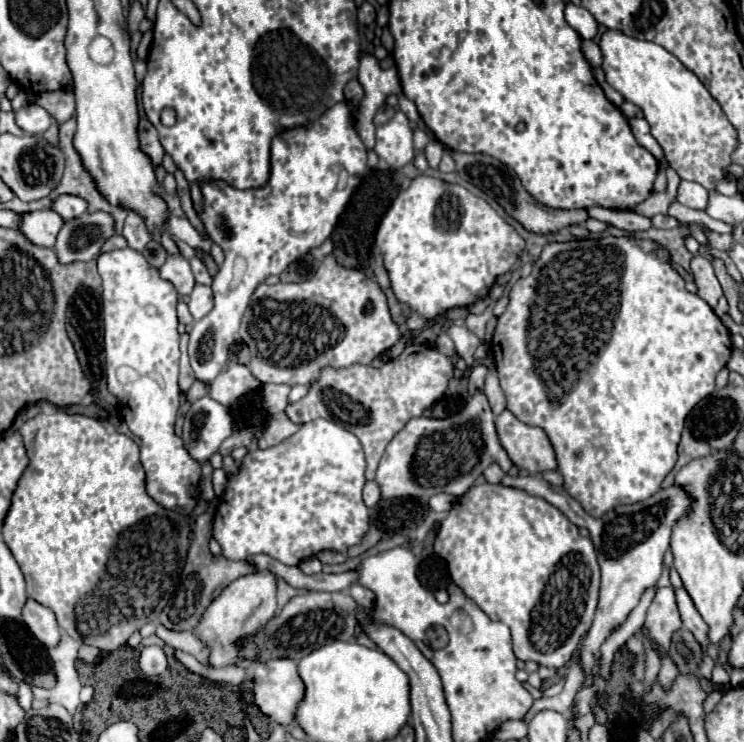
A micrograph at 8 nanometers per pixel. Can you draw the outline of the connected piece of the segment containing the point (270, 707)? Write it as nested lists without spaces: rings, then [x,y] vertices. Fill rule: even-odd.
[[[271,658],[255,664],[253,694],[255,704],[273,722],[291,722],[303,698],[303,680],[297,674],[297,662],[291,658]]]

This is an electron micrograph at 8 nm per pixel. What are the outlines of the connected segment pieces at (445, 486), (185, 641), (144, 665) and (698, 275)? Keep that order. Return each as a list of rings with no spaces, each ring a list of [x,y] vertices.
[[[477,390],[469,396],[465,408],[449,418],[437,420],[419,416],[409,420],[405,428],[389,442],[379,462],[375,480],[383,490],[383,498],[433,496],[439,492],[461,496],[491,464],[499,464],[503,472],[509,472],[513,466],[497,440],[487,396],[485,392]]]
[[[159,624],[157,636],[173,648],[193,654],[201,664],[207,664],[207,662],[203,662],[203,646],[199,646],[199,642],[195,642],[195,636],[191,632],[175,632],[175,630],[169,630],[163,624]]]
[[[145,646],[141,650],[139,666],[147,676],[157,676],[167,670],[167,656],[159,646]]]
[[[697,254],[693,260],[691,260],[691,272],[695,276],[695,286],[697,286],[697,296],[703,298],[713,310],[717,306],[717,300],[723,296],[721,292],[721,284],[713,272],[713,266],[711,262]]]

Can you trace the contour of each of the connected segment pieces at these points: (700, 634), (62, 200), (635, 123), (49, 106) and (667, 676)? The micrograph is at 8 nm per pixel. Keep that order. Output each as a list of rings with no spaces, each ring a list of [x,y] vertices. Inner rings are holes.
[[[675,588],[675,600],[677,600],[677,608],[679,608],[679,614],[681,614],[681,620],[683,620],[683,626],[687,626],[695,638],[701,642],[703,650],[707,648],[707,624],[699,618],[699,612],[695,610],[689,594],[685,588]]]
[[[61,194],[53,200],[51,208],[63,218],[63,220],[71,220],[77,218],[79,214],[83,214],[87,210],[87,202],[79,196],[71,196],[71,194]]]
[[[629,118],[627,120],[629,122],[629,126],[631,126],[631,130],[633,130],[633,134],[635,134],[635,138],[637,138],[637,142],[643,146],[643,148],[647,148],[657,160],[661,158],[661,146],[655,142],[655,138],[649,134],[649,124],[647,124],[647,120],[645,118]]]
[[[71,88],[37,94],[37,96],[33,96],[33,102],[39,104],[41,108],[45,108],[57,122],[69,120],[75,112],[75,98],[73,98]]]
[[[661,656],[661,670],[659,670],[659,676],[657,676],[657,684],[659,684],[665,692],[669,692],[671,686],[673,686],[673,682],[675,682],[675,678],[677,678],[675,664],[671,662],[669,656]]]

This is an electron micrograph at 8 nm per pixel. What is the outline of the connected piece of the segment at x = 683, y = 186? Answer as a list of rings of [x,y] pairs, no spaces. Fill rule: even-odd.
[[[681,180],[679,190],[677,190],[677,202],[695,210],[705,210],[707,206],[707,190],[701,184],[689,182],[689,180]]]

